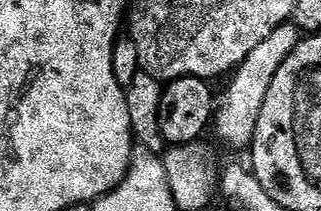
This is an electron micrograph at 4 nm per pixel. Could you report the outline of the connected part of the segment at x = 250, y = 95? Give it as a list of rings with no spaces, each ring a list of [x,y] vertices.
[[[285,24],[274,28],[241,66],[236,67],[231,75],[232,84],[228,88],[228,96],[222,102],[222,109],[214,120],[214,130],[220,133],[220,138],[228,146],[251,147],[256,138],[256,125],[266,104],[266,92],[270,92],[270,84],[274,84],[274,76],[284,61],[296,51],[302,41],[302,32],[294,24]]]

